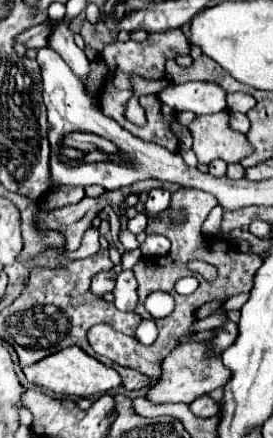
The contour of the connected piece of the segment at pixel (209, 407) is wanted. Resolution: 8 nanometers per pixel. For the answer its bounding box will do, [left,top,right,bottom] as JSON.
[189,396,219,418]

